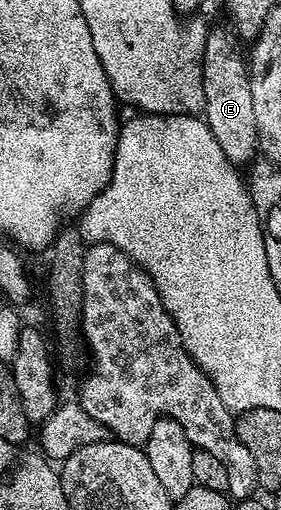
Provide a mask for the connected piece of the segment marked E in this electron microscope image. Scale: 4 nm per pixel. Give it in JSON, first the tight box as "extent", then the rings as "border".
{"extent":[202,28,260,167],"border":[[[231,28],[207,30],[202,67],[202,119],[210,127],[210,131],[214,131],[214,139],[218,139],[222,155],[226,155],[232,165],[244,167],[257,156],[260,140],[254,119],[254,99],[250,95],[248,62],[245,50],[243,53],[239,44],[241,42]]]}

